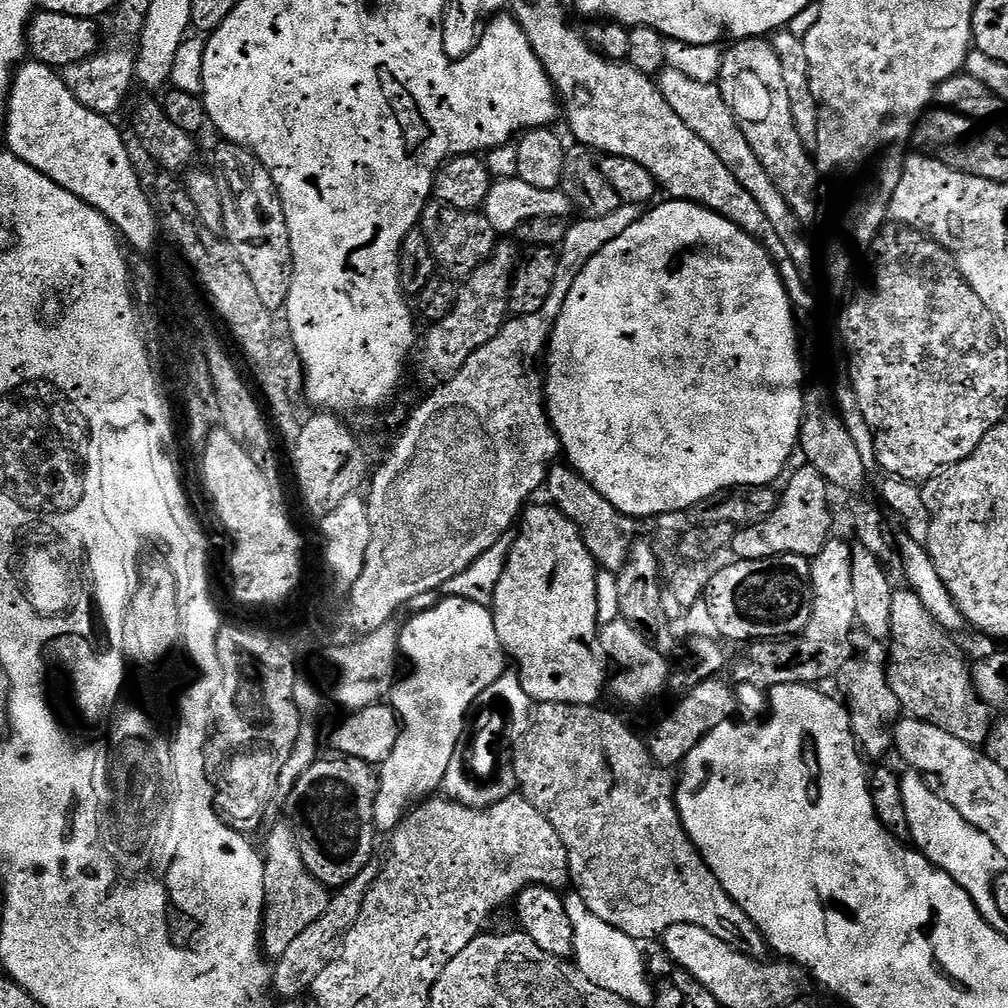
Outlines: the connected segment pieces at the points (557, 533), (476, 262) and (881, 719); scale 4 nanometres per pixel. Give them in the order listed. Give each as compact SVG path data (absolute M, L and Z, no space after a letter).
M554 506L532 507L525 507L518 521L516 541L512 548L510 544L507 549L502 578L498 578L498 586L492 595L490 609L494 630L497 631L507 659L516 663L515 675L533 702L596 706L601 703L600 695L606 692L606 668L594 647L598 640L598 565L586 550L572 520L567 520Z
M429 202L424 207L418 228L430 246L437 269L456 282L462 282L470 274L474 274L474 270L478 270L478 266L482 266L486 258L490 258L498 243L498 233L494 226L490 226L490 222L479 211L458 210L439 202Z
M864 656L861 660L848 658L838 675L840 688L848 699L846 711L852 721L852 734L865 757L880 760L894 748L893 725L897 723L902 709L894 690L888 685L888 670L883 659L871 660Z

